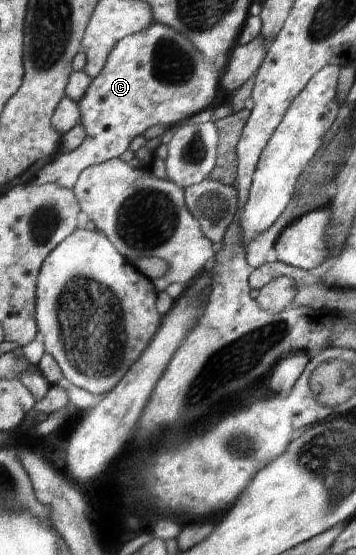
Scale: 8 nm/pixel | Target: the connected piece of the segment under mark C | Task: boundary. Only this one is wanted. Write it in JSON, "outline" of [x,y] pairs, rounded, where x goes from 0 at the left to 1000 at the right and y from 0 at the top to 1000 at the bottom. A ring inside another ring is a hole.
{"outline":[[[430,41],[413,54],[340,70],[306,97],[292,124],[267,142],[258,142],[258,155],[216,186],[228,200],[222,223],[233,225],[233,236],[239,236],[233,258],[194,276],[163,276],[110,308],[90,332],[157,330],[171,337],[205,341],[236,306],[250,299],[331,285],[362,267],[368,252],[402,243],[419,229],[455,225],[458,231],[472,232],[581,196],[598,186],[598,178],[607,178],[621,135],[624,130],[610,114],[587,110],[553,88],[548,77],[537,77],[531,70],[520,70],[520,63],[508,63],[492,50],[469,49],[463,43]]]}

